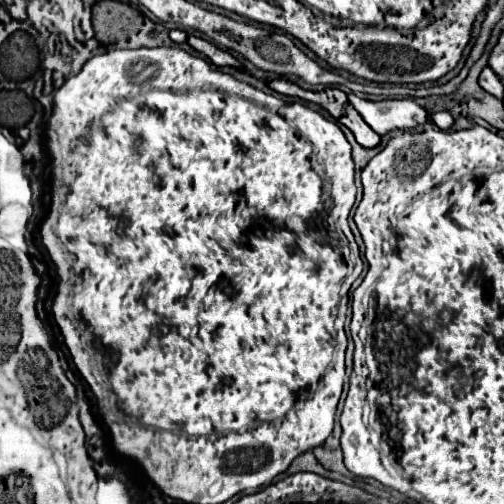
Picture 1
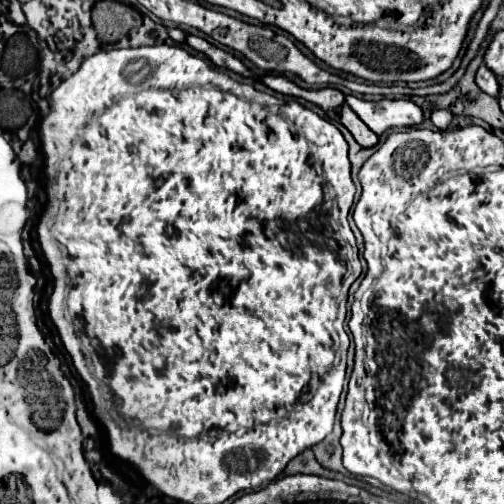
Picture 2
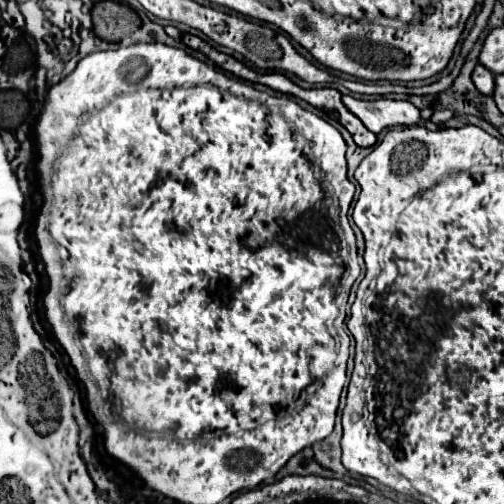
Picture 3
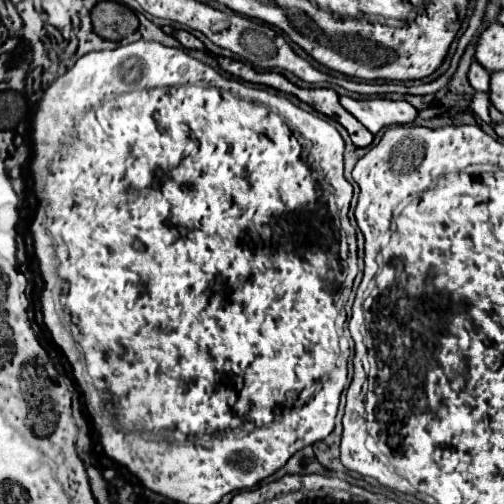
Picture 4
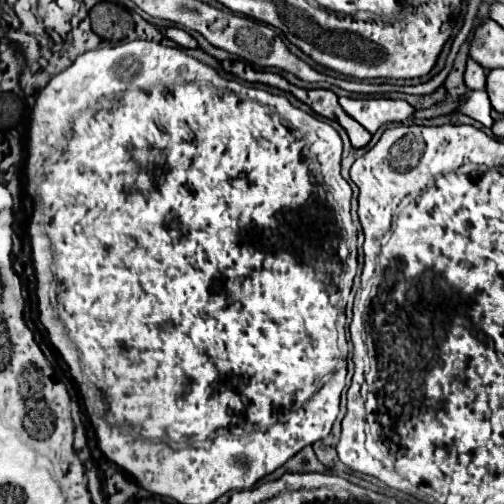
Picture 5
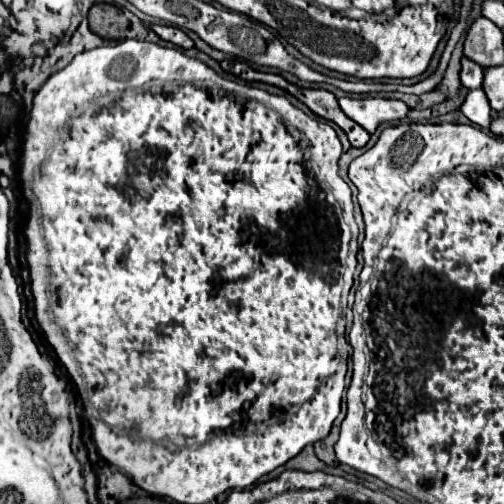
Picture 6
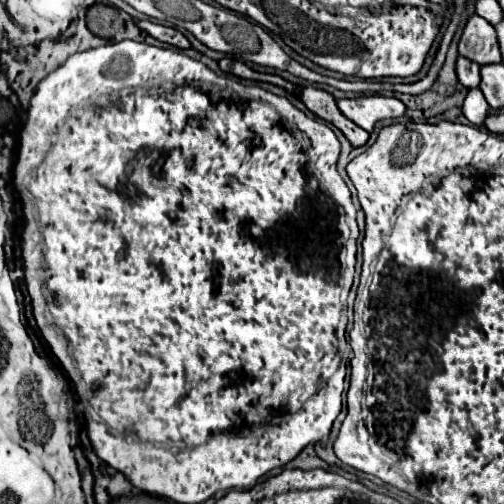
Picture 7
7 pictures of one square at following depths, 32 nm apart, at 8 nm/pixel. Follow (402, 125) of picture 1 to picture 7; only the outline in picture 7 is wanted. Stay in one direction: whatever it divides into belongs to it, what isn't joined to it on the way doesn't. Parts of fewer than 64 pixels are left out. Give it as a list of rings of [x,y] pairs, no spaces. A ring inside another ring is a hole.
[[[390,96],[342,98],[338,100],[338,108],[348,120],[358,124],[366,132],[372,132],[378,120],[400,118],[404,116],[404,110],[406,110],[406,106],[398,98],[390,98]]]

